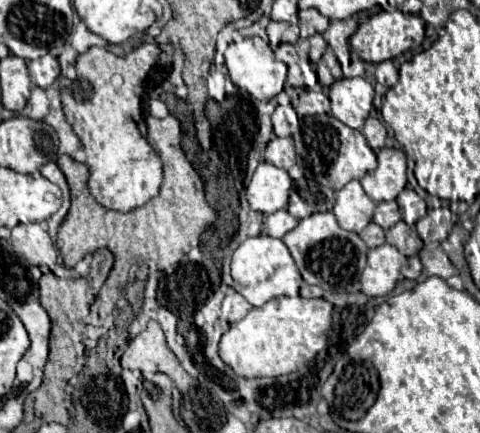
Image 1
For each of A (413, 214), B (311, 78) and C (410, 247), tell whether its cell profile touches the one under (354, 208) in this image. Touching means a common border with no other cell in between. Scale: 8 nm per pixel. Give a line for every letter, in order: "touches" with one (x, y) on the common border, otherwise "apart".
A: apart
B: apart
C: apart

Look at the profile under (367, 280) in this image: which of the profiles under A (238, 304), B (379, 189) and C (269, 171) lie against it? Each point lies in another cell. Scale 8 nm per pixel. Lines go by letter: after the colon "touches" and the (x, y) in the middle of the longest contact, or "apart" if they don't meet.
A: apart
B: apart
C: apart

